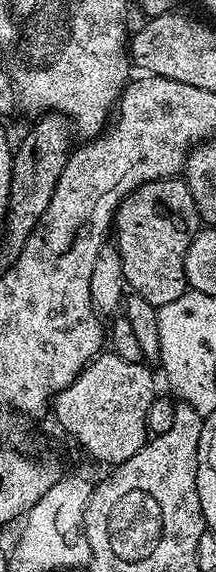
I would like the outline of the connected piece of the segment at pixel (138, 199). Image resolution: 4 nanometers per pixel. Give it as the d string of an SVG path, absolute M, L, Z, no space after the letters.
M182 179L151 180L134 188L113 213L113 243L121 254L126 287L156 306L180 303L188 291L185 250L200 227L193 194Z

